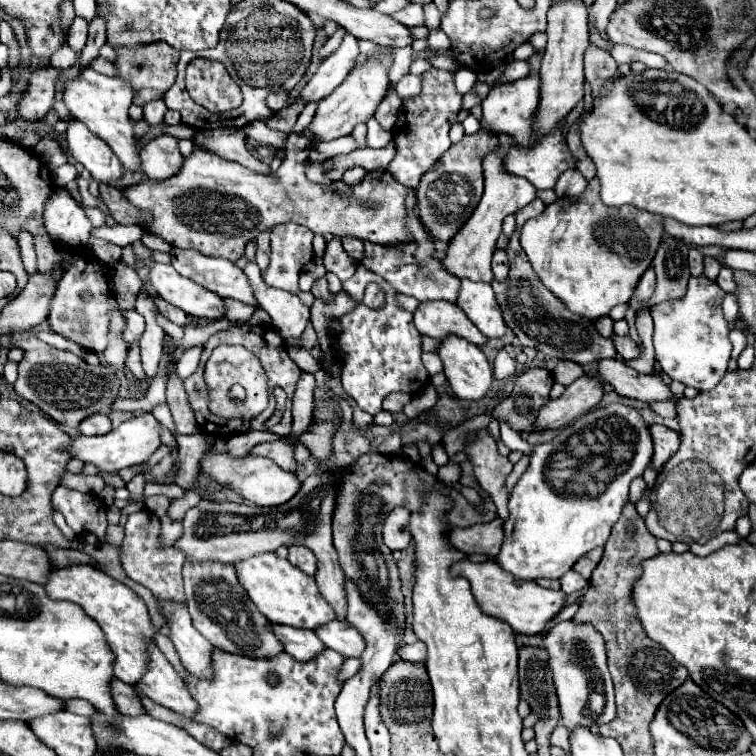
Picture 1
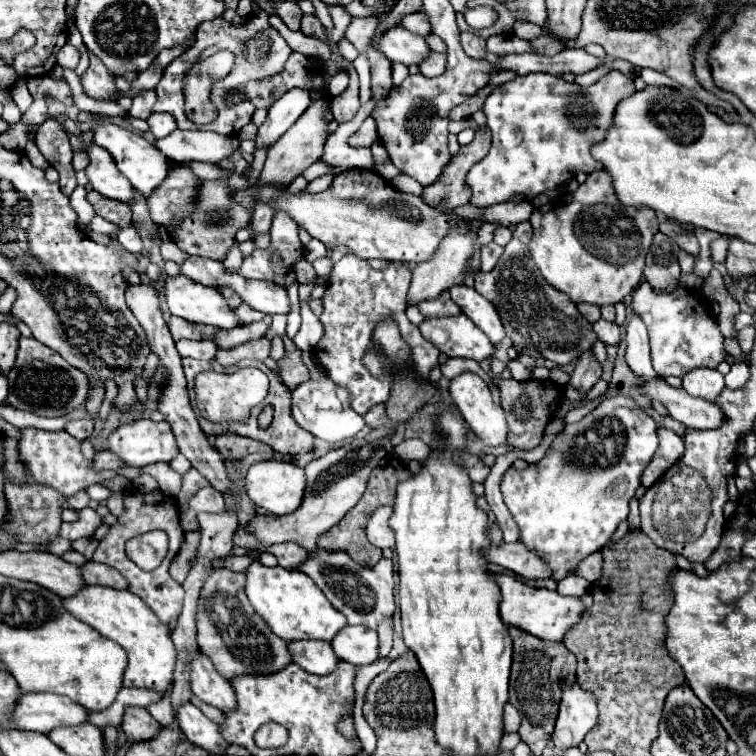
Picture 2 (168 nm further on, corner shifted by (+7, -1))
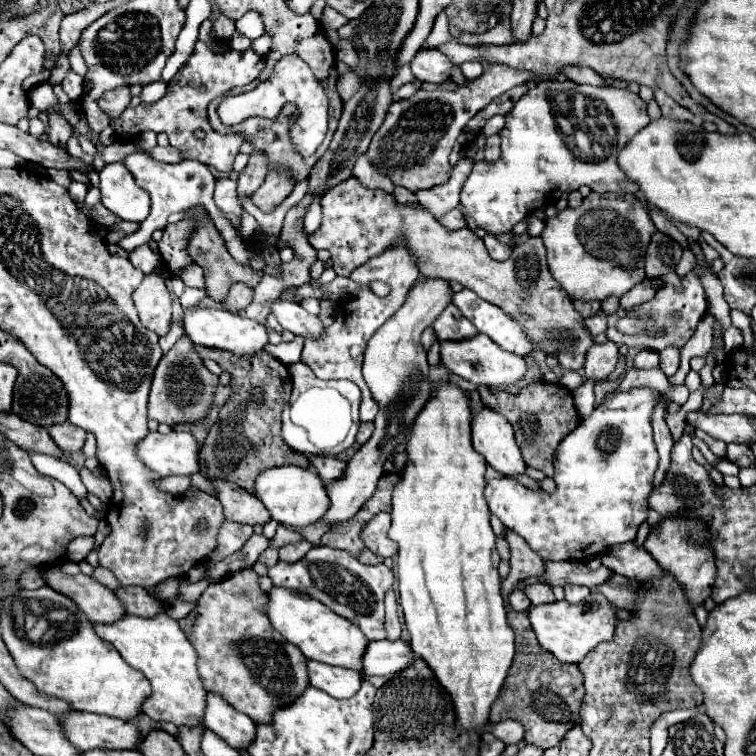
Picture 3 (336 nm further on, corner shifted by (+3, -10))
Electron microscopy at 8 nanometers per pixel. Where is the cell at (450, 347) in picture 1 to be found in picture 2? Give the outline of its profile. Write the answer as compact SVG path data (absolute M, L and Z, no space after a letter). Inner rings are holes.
M470 372L456 376L450 384L450 394L468 422L470 430L486 446L504 446L506 444L506 416L504 410L492 400L488 384Z

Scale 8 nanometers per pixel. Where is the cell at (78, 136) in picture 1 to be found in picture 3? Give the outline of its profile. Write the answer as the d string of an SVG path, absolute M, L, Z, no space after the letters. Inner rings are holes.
M108 163L100 171L102 205L122 221L142 223L150 211L150 197L142 191L124 163Z

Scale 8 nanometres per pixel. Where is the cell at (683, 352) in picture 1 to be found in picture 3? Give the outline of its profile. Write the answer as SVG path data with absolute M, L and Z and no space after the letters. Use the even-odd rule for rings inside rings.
M666 347L660 351L660 369L672 377L680 367L680 349L678 347Z

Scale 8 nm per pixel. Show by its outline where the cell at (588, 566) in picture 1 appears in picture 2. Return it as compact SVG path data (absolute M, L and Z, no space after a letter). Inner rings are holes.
M594 552L594 554L586 556L578 564L576 574L582 576L582 578L586 578L588 582L598 582L602 578L602 554L600 552Z

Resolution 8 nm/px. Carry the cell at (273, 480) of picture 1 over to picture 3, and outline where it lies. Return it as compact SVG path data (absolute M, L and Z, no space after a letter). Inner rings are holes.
M284 465L262 471L256 479L256 493L254 493L264 507L270 511L270 517L276 519L280 525L286 527L304 527L310 523L316 523L326 513L330 501L326 497L326 489L322 485L322 479L308 469L296 467L296 465Z

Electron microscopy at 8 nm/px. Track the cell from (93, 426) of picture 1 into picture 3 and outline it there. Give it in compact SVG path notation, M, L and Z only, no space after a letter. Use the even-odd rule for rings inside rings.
M60 423L60 425L52 425L48 427L50 437L58 443L58 447L62 451L74 453L80 451L84 447L84 439L86 439L86 431L82 431L82 427L74 427L72 423Z

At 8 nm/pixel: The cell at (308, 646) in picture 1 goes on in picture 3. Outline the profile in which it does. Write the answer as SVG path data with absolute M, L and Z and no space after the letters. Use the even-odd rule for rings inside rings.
M308 661L310 685L326 691L336 699L348 699L360 689L362 675L358 671L348 671L346 667L330 667L328 663Z

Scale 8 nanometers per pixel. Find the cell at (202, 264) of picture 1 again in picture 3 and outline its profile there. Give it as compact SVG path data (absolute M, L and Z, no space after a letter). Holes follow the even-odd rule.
M276 299L276 301L268 301L266 307L270 309L270 313L274 313L274 317L278 319L278 323L282 325L282 329L292 331L294 335L318 337L324 331L320 319L316 315L306 313L300 303Z

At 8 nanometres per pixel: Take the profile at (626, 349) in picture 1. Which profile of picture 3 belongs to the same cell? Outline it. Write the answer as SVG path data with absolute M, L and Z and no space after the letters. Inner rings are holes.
M600 311L600 313L602 313L602 315L596 315L596 317L586 319L586 327L588 327L588 331L590 331L592 335L606 333L606 329L608 329L608 325L606 325L606 315L604 315L604 311Z

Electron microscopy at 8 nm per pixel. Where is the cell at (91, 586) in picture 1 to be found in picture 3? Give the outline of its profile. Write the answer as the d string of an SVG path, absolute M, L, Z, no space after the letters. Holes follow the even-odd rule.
M164 611L146 619L138 615L124 615L116 623L94 623L94 631L114 645L114 649L124 657L124 661L142 671L152 685L150 697L142 703L142 713L152 721L170 721L174 725L198 725L204 717L206 707L206 689L196 671L196 651L186 639L178 621L170 619Z

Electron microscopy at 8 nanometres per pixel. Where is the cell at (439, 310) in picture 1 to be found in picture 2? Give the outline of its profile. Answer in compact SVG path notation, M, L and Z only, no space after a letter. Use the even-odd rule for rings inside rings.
M464 314L454 318L428 318L420 324L420 332L448 358L472 358L482 362L494 356L494 344Z

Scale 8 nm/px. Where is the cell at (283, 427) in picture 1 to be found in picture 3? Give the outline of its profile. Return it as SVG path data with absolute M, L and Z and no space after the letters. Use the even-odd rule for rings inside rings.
M306 455L306 459L310 459L310 463L314 465L314 469L318 471L318 475L326 481L338 479L344 473L346 463L334 457L320 457L320 455Z

